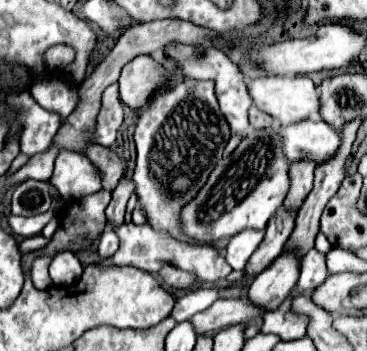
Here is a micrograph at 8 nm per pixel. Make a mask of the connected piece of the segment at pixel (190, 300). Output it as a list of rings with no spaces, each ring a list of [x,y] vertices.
[[[200,288],[194,292],[184,294],[182,298],[176,300],[174,308],[172,308],[172,318],[176,322],[184,322],[190,316],[194,316],[196,312],[206,310],[212,302],[216,302],[218,298],[240,298],[240,288],[226,288],[226,290],[218,290],[218,288]]]

